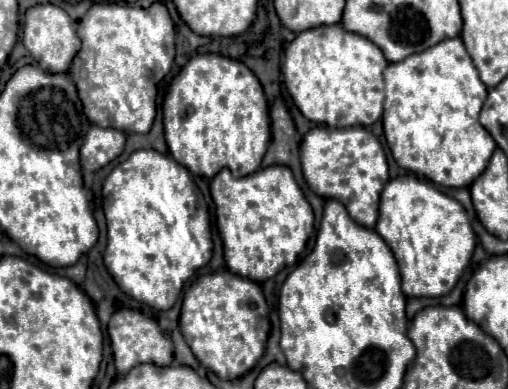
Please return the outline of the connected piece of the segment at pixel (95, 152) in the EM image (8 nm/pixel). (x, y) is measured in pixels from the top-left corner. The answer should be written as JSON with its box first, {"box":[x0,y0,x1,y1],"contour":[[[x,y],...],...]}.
{"box":[80,126,126,170],"contour":[[[90,126],[84,136],[84,144],[80,148],[80,162],[86,170],[100,170],[116,156],[122,154],[126,142],[126,134],[116,128]]]}

